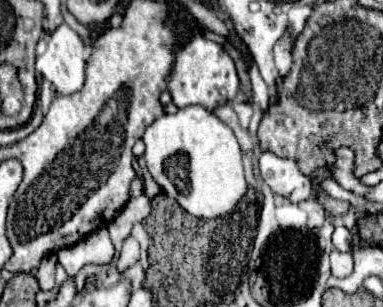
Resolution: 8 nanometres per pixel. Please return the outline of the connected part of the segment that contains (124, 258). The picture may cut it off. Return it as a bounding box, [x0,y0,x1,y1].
[116,236,139,272]

